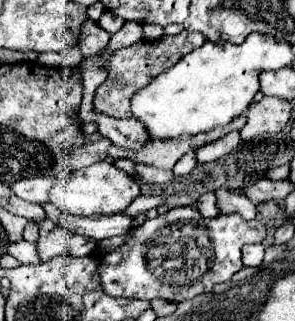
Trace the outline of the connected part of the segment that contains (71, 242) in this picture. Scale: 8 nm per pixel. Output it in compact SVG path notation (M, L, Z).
M56 226L50 232L40 230L40 238L38 238L36 246L38 246L40 260L48 262L54 256L62 256L62 254L88 256L96 250L96 240L90 240L88 236L80 236L76 232L70 232L66 228Z

